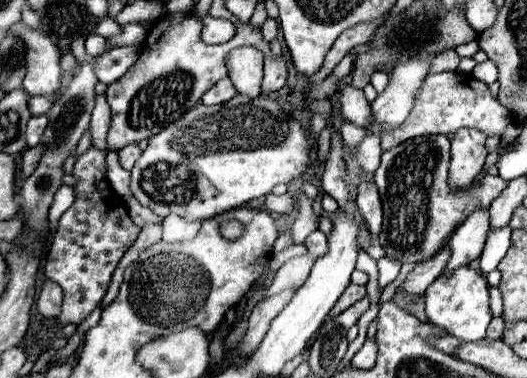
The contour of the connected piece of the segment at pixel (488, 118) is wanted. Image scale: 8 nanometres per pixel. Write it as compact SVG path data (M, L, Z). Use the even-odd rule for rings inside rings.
M463 72L429 74L421 90L417 92L411 116L399 128L383 136L383 152L415 136L453 134L457 132L457 128L463 128L463 126L477 128L487 136L493 136L493 134L501 136L509 122L511 122L511 112L497 100L497 96L489 92L487 84L475 80L471 74L463 74Z

